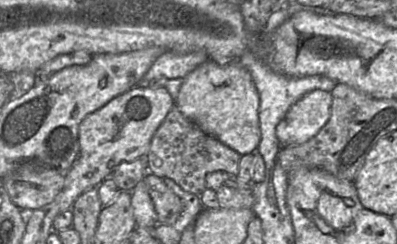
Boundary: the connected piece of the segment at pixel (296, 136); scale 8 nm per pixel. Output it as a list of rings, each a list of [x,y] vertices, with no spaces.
[[[313,90],[294,103],[276,128],[282,147],[299,145],[314,137],[331,116],[332,94]]]

